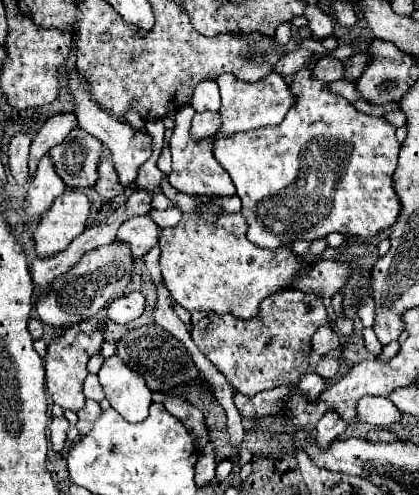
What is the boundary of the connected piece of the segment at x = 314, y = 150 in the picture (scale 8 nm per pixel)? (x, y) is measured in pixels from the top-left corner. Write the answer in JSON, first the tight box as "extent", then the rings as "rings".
{"extent":[213,60,401,250],"rings":[[[311,60],[305,68],[301,68],[293,74],[293,80],[289,82],[289,88],[297,96],[297,104],[293,104],[293,108],[289,108],[287,116],[283,118],[283,122],[279,126],[267,126],[267,128],[257,128],[257,130],[249,130],[249,132],[235,132],[233,136],[221,136],[221,134],[213,136],[213,156],[231,176],[235,188],[237,188],[237,196],[243,202],[241,214],[245,216],[245,220],[249,224],[247,238],[253,244],[263,246],[263,248],[273,248],[275,250],[279,246],[289,246],[289,242],[293,244],[295,240],[325,238],[331,232],[369,238],[369,236],[375,236],[377,232],[381,232],[385,228],[391,228],[401,214],[401,200],[393,190],[393,172],[397,168],[397,154],[399,154],[399,148],[401,148],[401,144],[395,138],[395,126],[389,124],[383,116],[377,118],[377,116],[369,116],[369,114],[363,114],[363,112],[355,110],[353,104],[349,104],[343,96],[333,94],[329,90],[329,84],[313,78],[313,66],[315,66],[315,62]]]}

